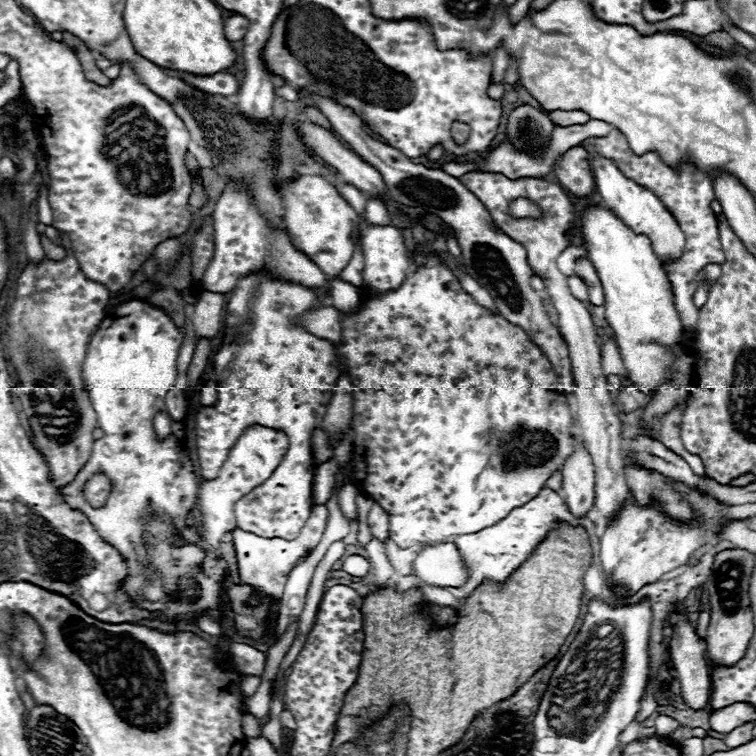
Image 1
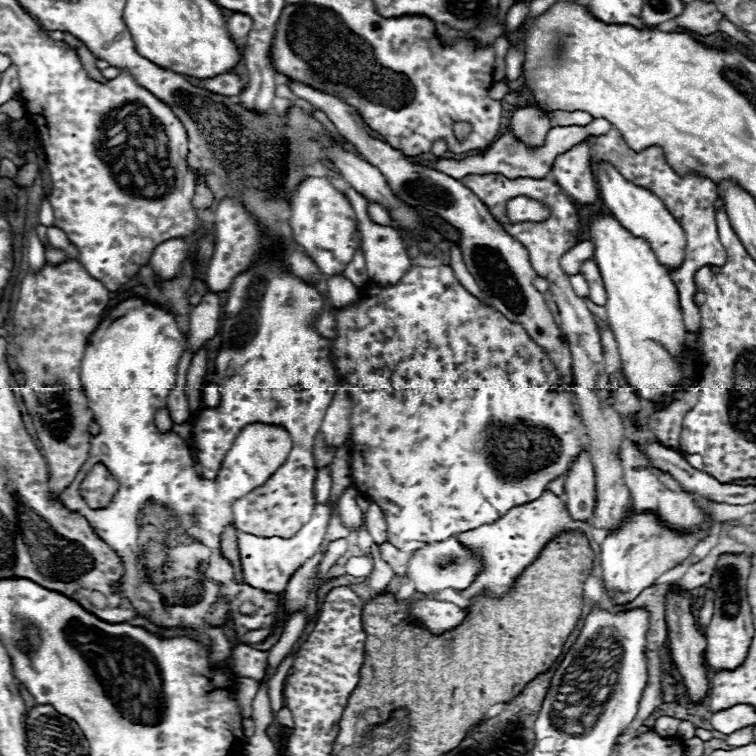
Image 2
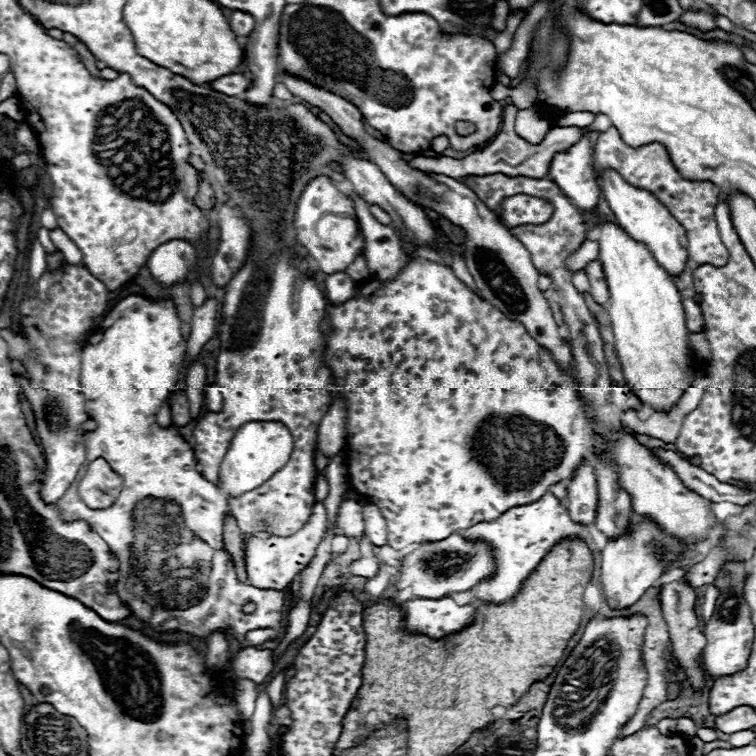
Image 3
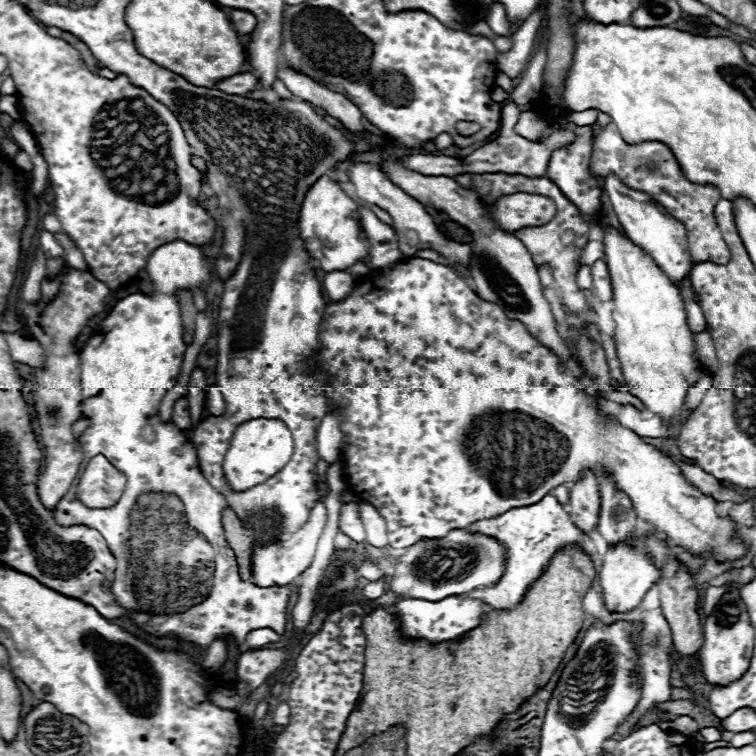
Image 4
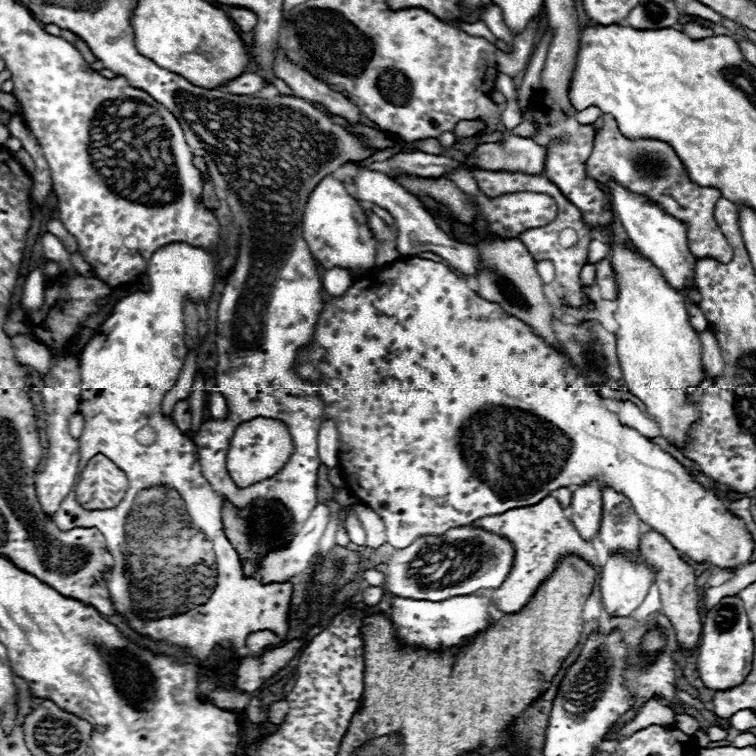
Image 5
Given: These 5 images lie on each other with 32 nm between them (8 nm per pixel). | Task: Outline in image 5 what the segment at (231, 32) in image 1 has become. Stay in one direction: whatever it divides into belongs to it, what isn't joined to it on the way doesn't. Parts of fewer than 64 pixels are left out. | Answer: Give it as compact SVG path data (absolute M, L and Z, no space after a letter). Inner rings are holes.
M232 6L228 14L230 14L230 18L232 18L232 22L236 24L238 30L242 30L242 32L250 32L250 30L254 30L254 26L256 26L256 14L254 14L252 10Z

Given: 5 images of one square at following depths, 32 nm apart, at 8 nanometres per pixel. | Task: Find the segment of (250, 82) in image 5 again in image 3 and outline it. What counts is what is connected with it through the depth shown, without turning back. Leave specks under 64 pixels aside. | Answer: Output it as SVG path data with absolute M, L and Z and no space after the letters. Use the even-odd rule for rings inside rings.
M228 74L228 76L220 76L220 78L212 80L212 82L208 82L206 86L220 92L220 94L240 96L250 86L250 78L242 76L242 74Z

